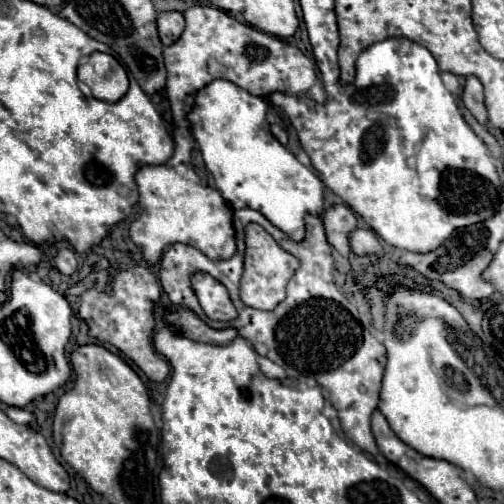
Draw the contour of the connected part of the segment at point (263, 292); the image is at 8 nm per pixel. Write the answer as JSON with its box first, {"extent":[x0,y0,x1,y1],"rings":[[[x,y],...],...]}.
{"extent":[239,223,299,309],"rings":[[[249,223],[245,227],[245,245],[245,269],[239,285],[241,301],[253,309],[273,309],[285,299],[285,287],[297,271],[299,261],[291,253],[281,249],[273,241],[273,237],[257,223]]]}

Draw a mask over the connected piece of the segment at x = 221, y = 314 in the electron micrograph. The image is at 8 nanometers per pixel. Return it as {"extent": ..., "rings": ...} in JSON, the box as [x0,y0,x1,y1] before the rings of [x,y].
{"extent":[193,273,237,321],"rings":[[[195,273],[193,275],[193,289],[195,289],[199,303],[209,319],[231,321],[237,317],[237,311],[235,311],[233,303],[229,301],[227,289],[213,277],[209,277],[205,273]]]}

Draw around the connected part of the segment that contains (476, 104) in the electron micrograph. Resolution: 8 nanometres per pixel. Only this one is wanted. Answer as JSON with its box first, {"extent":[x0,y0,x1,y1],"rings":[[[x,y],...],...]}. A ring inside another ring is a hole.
{"extent":[463,77,487,125],"rings":[[[467,77],[463,103],[481,125],[487,123],[487,109],[485,109],[485,103],[483,103],[483,85],[477,77]]]}

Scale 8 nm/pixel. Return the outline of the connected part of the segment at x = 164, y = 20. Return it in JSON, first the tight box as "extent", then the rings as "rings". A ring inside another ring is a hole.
{"extent":[157,11,185,45],"rings":[[[165,11],[159,13],[157,17],[157,29],[159,29],[159,37],[163,41],[163,45],[171,45],[173,41],[177,41],[185,29],[185,19],[183,13],[179,11]]]}

